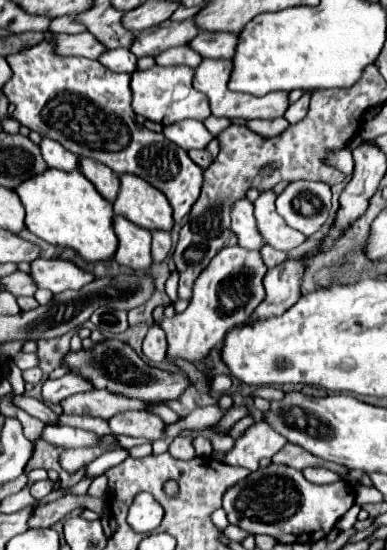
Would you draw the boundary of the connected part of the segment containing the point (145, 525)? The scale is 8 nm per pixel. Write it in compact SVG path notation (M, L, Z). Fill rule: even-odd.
M140 492L136 496L136 500L130 506L128 512L128 524L136 530L136 532L152 532L160 520L164 516L162 506L152 498L152 494L148 492Z

